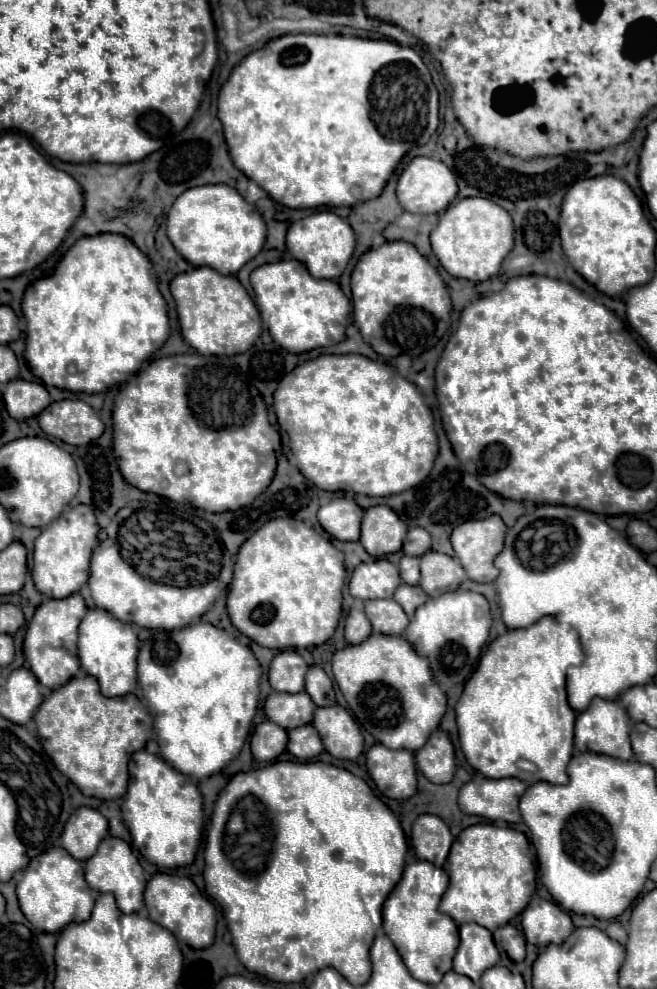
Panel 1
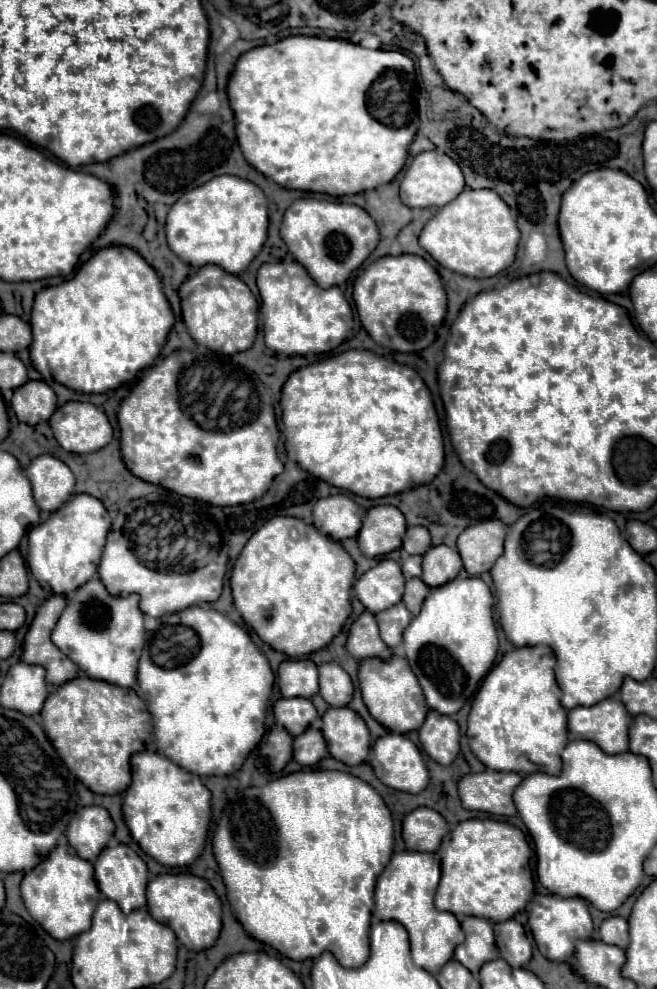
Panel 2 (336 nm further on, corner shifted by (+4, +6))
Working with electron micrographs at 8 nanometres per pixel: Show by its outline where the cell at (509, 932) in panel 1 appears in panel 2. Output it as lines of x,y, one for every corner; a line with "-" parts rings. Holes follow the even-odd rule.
506,920
493,925
495,942
500,957
512,968
522,968
532,958
532,944
526,936
526,930
516,920

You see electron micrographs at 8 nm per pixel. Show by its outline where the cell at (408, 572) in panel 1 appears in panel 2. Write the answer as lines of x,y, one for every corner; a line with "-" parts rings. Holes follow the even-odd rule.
408,556
402,562
402,572
404,572
406,580
410,580
414,576
420,576
422,574
422,556

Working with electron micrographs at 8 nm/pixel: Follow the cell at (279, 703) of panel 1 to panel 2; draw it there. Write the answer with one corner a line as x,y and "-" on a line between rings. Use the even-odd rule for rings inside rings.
280,698
274,704
274,716
282,728
286,728
292,736
298,736
318,714
314,704
306,698

